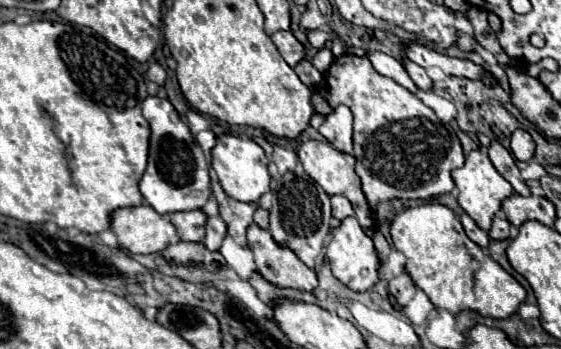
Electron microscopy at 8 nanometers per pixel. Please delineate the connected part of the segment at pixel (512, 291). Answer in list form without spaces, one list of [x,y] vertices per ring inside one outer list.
[[[421,204],[415,208],[405,208],[403,212],[395,214],[389,232],[393,238],[393,246],[405,256],[405,274],[409,274],[413,284],[429,296],[437,310],[447,310],[453,316],[461,310],[475,310],[481,316],[509,318],[527,296],[525,288],[511,274],[507,274],[489,254],[485,254],[483,248],[467,238],[463,226],[459,224],[459,218],[443,204]]]

